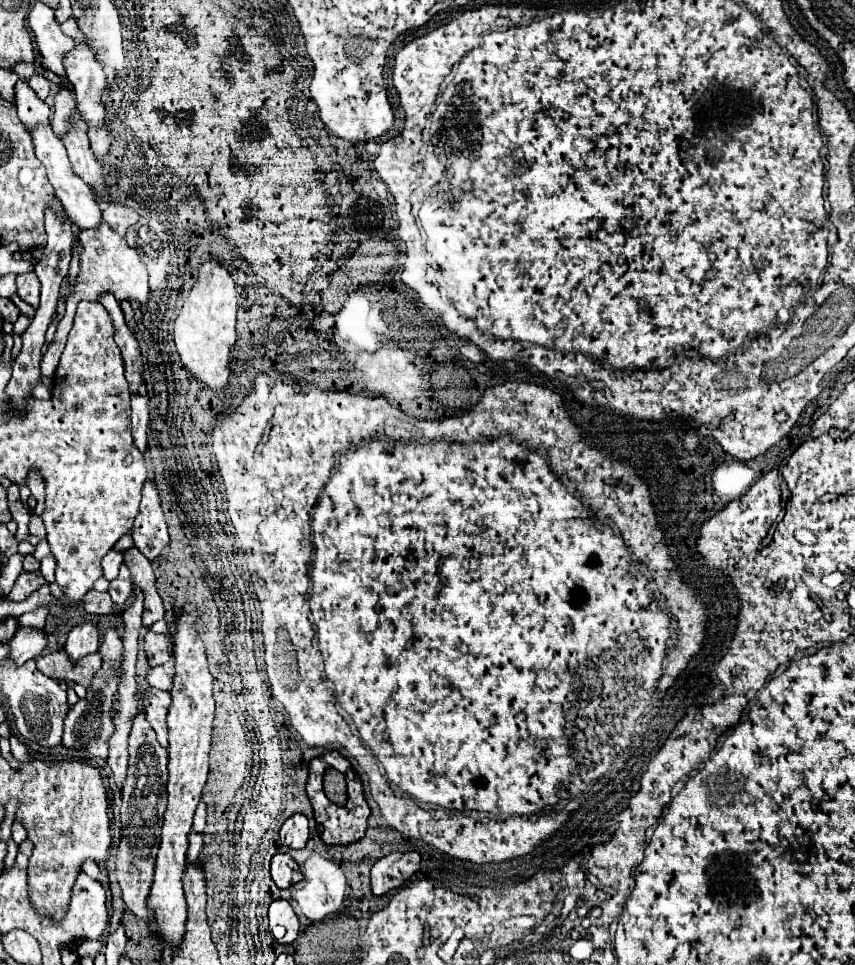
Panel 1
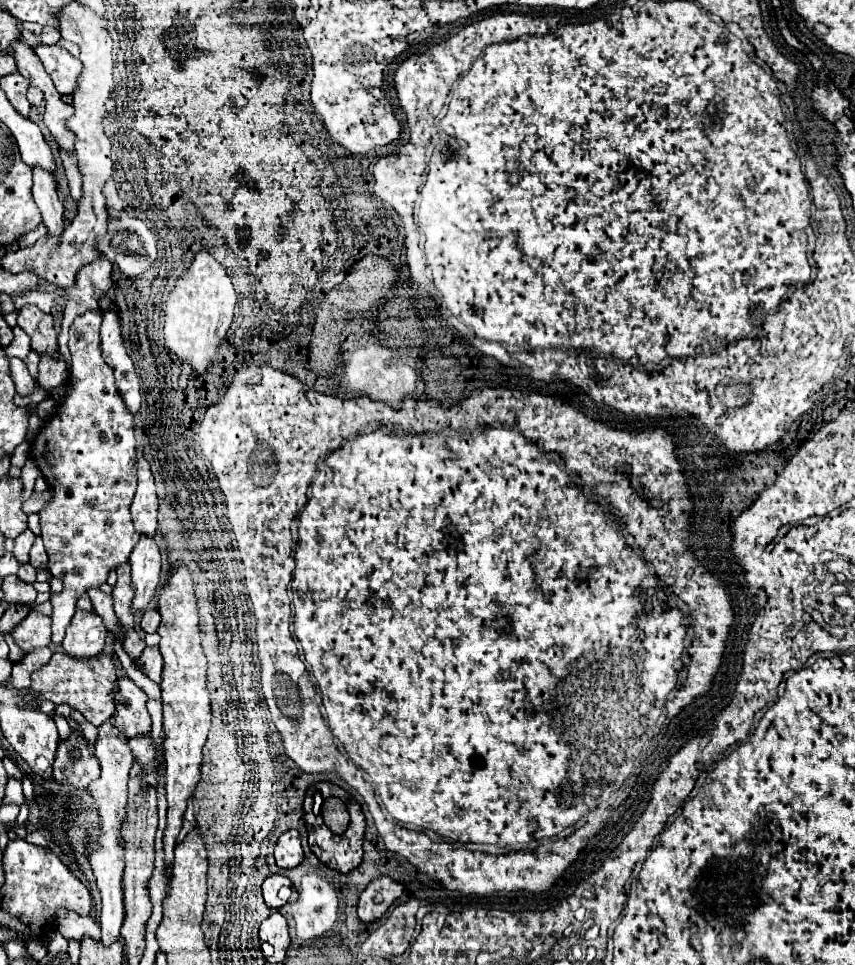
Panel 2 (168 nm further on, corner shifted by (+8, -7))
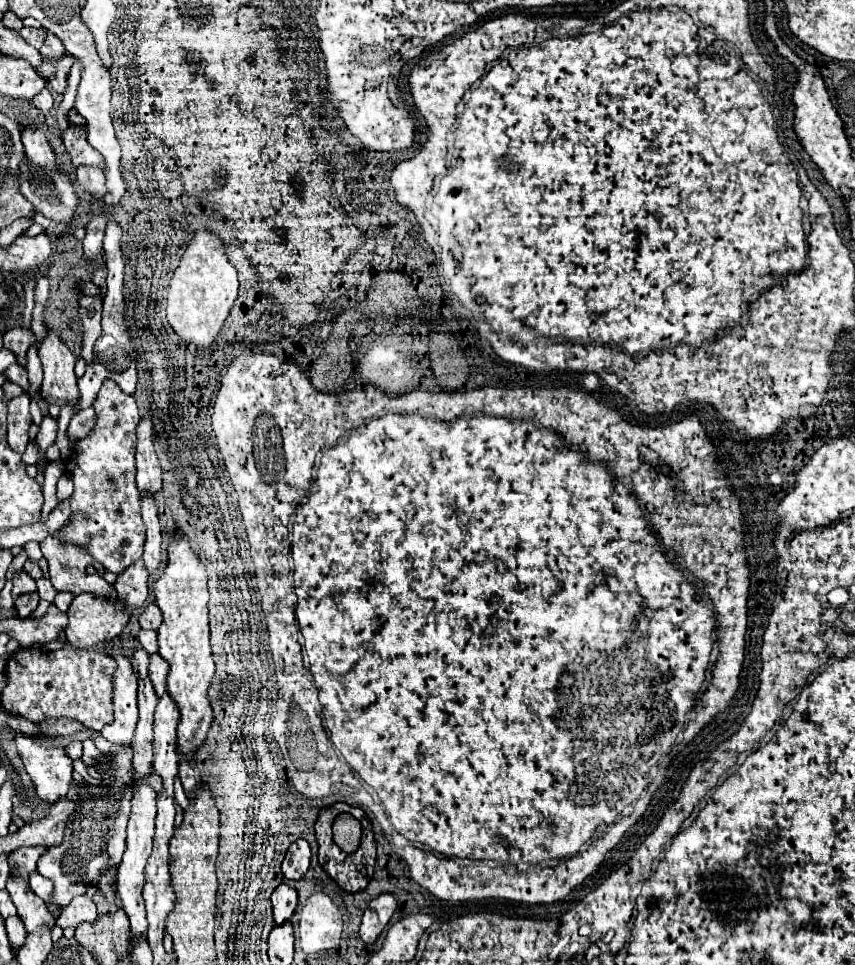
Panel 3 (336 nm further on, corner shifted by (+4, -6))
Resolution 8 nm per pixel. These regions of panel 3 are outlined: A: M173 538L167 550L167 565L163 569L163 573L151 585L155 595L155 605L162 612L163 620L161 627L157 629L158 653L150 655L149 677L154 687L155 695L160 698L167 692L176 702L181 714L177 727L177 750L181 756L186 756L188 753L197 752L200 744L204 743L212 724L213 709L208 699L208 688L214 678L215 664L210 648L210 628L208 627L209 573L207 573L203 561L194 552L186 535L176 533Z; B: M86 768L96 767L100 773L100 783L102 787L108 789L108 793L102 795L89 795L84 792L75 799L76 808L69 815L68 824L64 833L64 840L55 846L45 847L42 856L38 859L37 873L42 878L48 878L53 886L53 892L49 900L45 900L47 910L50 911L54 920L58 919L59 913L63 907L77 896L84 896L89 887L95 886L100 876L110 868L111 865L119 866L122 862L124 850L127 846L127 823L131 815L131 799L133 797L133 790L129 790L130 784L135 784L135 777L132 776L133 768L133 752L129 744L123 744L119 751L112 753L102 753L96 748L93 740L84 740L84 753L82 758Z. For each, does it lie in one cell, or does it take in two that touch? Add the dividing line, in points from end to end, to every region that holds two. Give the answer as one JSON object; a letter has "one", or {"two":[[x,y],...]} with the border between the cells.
{"A":{"two":[[157,653],[165,660],[168,666],[166,676],[167,691]]},"B":"one"}

